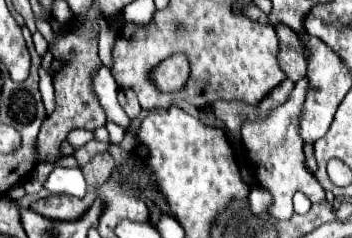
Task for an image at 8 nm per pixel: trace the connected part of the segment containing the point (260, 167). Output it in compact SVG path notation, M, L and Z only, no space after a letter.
M305 77L295 83L295 89L285 105L271 111L271 115L267 119L257 121L257 123L245 123L241 129L241 137L243 137L243 145L247 149L249 163L255 163L253 165L255 177L273 195L273 205L269 207L269 215L279 221L291 219L291 215L293 215L291 197L295 191L305 193L311 203L319 203L326 199L323 187L313 177L313 173L309 173L309 169L305 167L303 139L299 135L299 115L301 115L307 91L309 91L309 81Z

